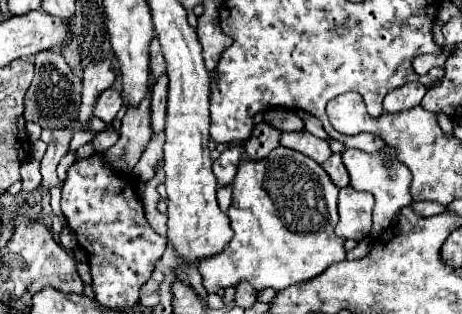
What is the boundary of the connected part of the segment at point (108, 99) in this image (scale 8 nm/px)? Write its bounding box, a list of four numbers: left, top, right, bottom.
[94,89,122,123]

